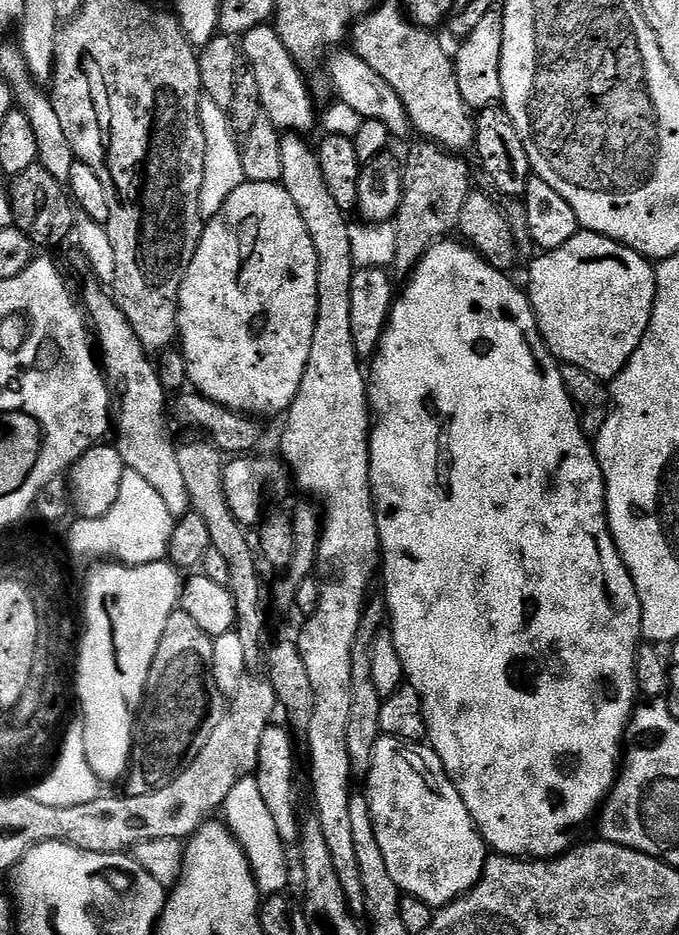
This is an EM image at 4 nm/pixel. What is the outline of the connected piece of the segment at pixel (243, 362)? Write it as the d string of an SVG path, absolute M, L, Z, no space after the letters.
M248 180L226 198L226 202L218 210L216 216L207 221L204 233L196 244L196 253L187 261L183 271L184 280L180 283L180 306L178 309L178 344L184 347L184 360L188 363L188 376L192 379L191 387L200 395L224 408L241 414L257 414L256 412L287 413L289 405L298 394L298 386L302 374L306 370L308 355L312 349L312 335L316 325L316 307L318 306L318 254L314 250L314 242L310 230L306 230L306 222L302 222L302 214L298 214L298 206L294 198L284 188L283 183L254 182Z

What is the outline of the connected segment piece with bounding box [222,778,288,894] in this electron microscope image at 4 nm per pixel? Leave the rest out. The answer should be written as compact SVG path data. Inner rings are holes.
M255 778L239 780L230 790L222 807L224 820L233 832L235 843L243 849L248 858L248 867L254 877L255 887L260 887L264 894L280 894L288 884L288 856L286 845L280 840L274 819L270 816Z

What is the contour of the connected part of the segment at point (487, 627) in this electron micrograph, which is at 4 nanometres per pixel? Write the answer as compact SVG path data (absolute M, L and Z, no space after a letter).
M445 238L429 248L428 253L419 260L407 277L408 285L404 293L395 297L391 312L388 313L388 325L384 327L384 333L380 339L380 345L376 347L375 356L371 357L372 372L367 377L368 403L374 419L370 424L370 439L367 441L368 449L368 481L372 487L372 507L376 509L376 532L380 535L380 555L382 557L382 576L384 572L384 596L386 612L390 617L390 631L394 638L394 646L398 650L398 658L404 667L407 683L418 690L420 701L424 707L424 721L428 727L427 743L432 743L440 764L445 768L447 775L451 777L452 785L458 790L466 810L471 814L472 821L480 829L480 836L485 845L493 853L502 856L515 856L517 858L531 858L536 862L544 862L549 858L563 856L573 847L572 828L584 824L603 805L607 795L616 782L618 769L622 763L622 741L625 739L628 724L632 720L632 713L638 704L636 690L636 650L642 640L640 623L642 622L642 610L640 599L636 593L636 587L632 576L624 560L620 557L620 551L616 549L616 543L612 541L612 531L608 528L608 509L606 507L606 493L604 491L604 476L600 473L600 463L596 460L596 453L589 437L580 429L580 417L575 404L572 403L570 394L564 385L564 379L560 373L561 365L555 356L551 355L540 337L540 328L536 324L536 316L532 313L532 304L528 300L527 291L515 288L507 280L505 273L488 263L479 252L473 250L467 243L455 244L452 238Z

